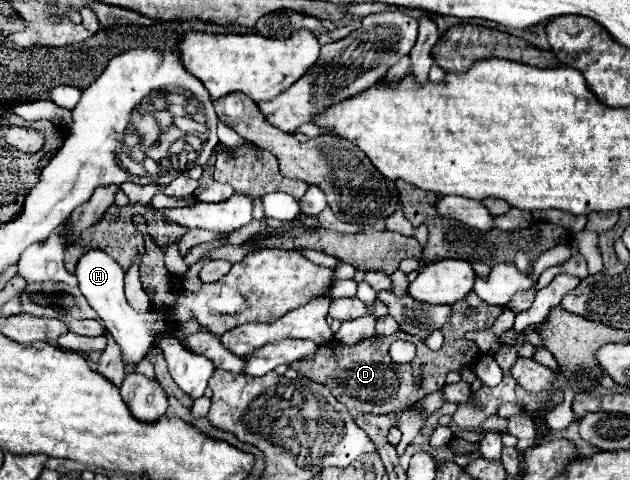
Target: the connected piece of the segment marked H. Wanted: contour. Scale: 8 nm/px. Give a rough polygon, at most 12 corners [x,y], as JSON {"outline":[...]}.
{"outline":[[92,248],[74,276],[88,304],[120,344],[140,362],[164,316],[142,316],[124,298],[124,270]]}

